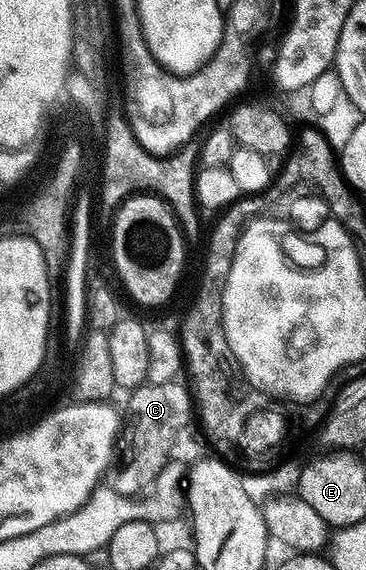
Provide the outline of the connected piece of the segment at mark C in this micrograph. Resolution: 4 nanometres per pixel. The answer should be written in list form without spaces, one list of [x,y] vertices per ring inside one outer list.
[[[179,380],[169,384],[147,382],[130,391],[128,398],[131,399],[127,402],[127,414],[125,410],[125,421],[121,426],[121,445],[117,450],[119,471],[117,466],[110,475],[109,484],[121,496],[133,498],[142,495],[142,490],[150,491],[166,471],[163,469],[168,468],[168,445],[187,415],[193,411],[193,399],[190,389]]]

